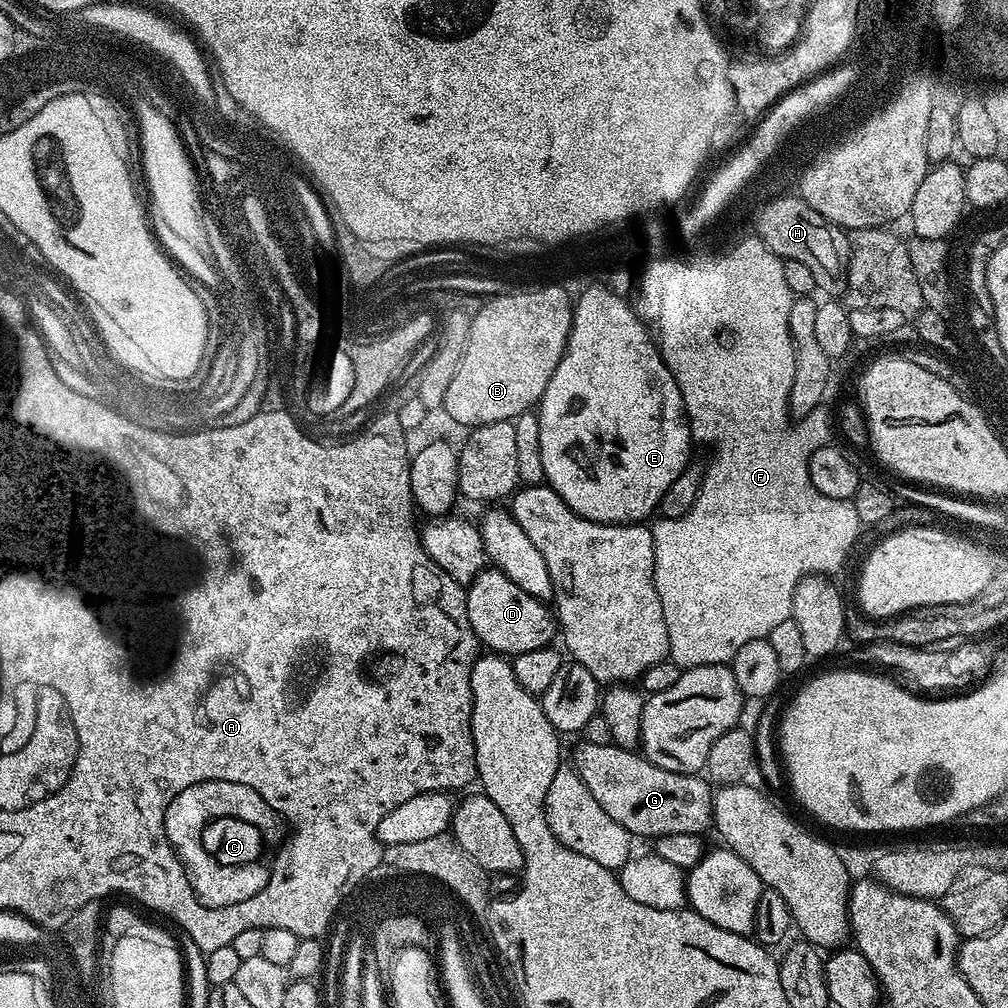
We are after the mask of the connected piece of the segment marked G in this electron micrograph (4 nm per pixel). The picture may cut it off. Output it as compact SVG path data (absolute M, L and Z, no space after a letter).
M584 742L580 746L581 748L570 760L571 767L575 768L578 778L582 778L586 790L590 790L594 802L598 802L598 806L602 806L602 810L606 810L606 814L610 814L610 818L614 818L614 822L618 822L618 826L625 828L633 837L655 838L666 834L686 834L687 832L700 834L703 833L704 827L712 824L714 792L703 775L687 776L670 770L662 770L633 749L618 748L613 743L592 745Z

